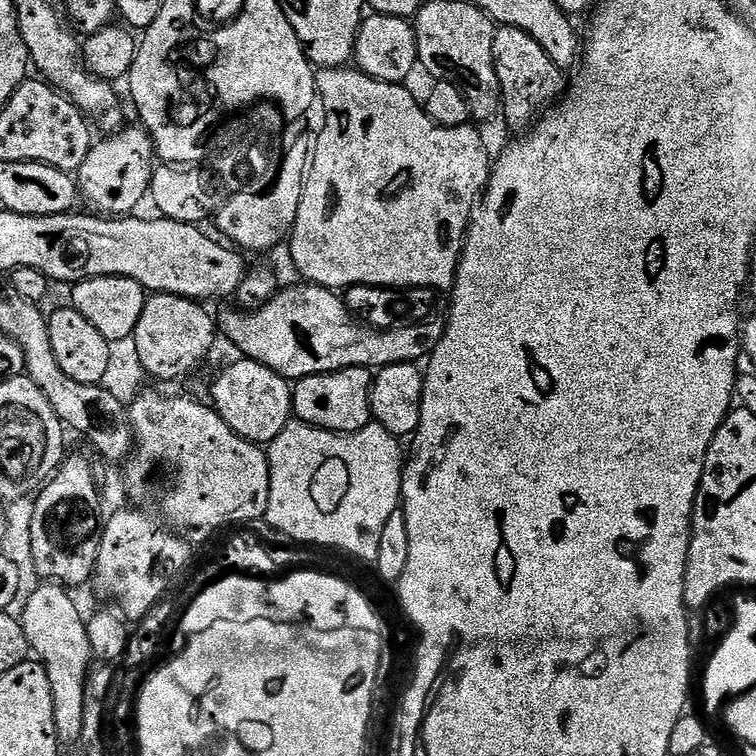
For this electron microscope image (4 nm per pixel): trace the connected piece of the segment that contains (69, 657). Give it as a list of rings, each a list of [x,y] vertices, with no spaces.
[[[44,582],[34,590],[25,610],[18,617],[26,630],[31,655],[44,665],[46,678],[50,678],[50,690],[54,698],[54,730],[61,745],[81,743],[84,740],[84,711],[86,710],[86,678],[94,664],[90,638],[87,637],[86,616],[80,613],[78,605],[72,601],[73,593],[67,587]]]

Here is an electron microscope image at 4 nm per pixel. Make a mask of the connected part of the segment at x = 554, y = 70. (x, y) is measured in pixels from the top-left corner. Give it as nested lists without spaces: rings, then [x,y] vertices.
[[[503,26],[497,27],[496,37],[494,38],[494,66],[498,70],[498,82],[500,83],[500,94],[502,97],[502,117],[512,128],[524,128],[520,130],[528,130],[533,127],[534,121],[543,113],[545,110],[553,107],[563,97],[566,91],[566,80],[564,84],[564,76],[562,73],[561,65],[554,62],[554,58],[550,58],[550,54],[546,54],[546,50],[538,42],[534,42],[534,38],[530,38],[528,32],[523,32],[517,28],[505,28]]]

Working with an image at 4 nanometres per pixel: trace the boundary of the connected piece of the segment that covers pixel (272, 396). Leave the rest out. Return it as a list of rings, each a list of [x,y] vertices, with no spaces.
[[[247,358],[237,359],[237,364],[232,364],[216,381],[212,384],[212,400],[211,407],[226,422],[226,426],[230,426],[230,430],[234,430],[234,434],[238,434],[242,438],[246,438],[251,444],[267,446],[272,443],[274,438],[278,438],[278,434],[282,434],[282,430],[293,419],[292,414],[292,389],[293,385],[284,377],[279,376],[274,370],[270,370],[266,366],[262,366],[258,362]]]

